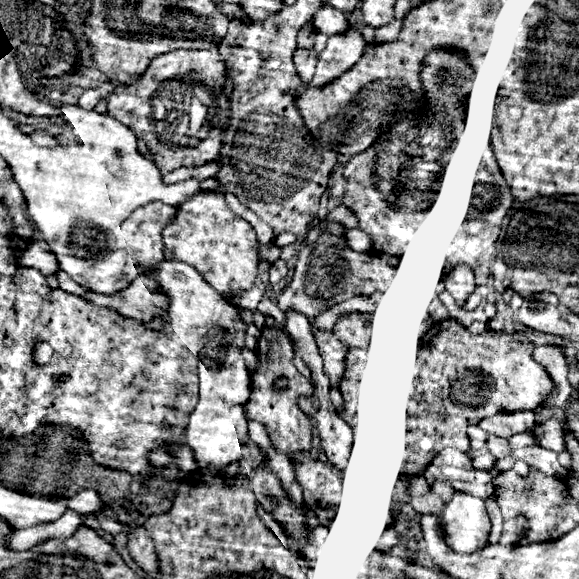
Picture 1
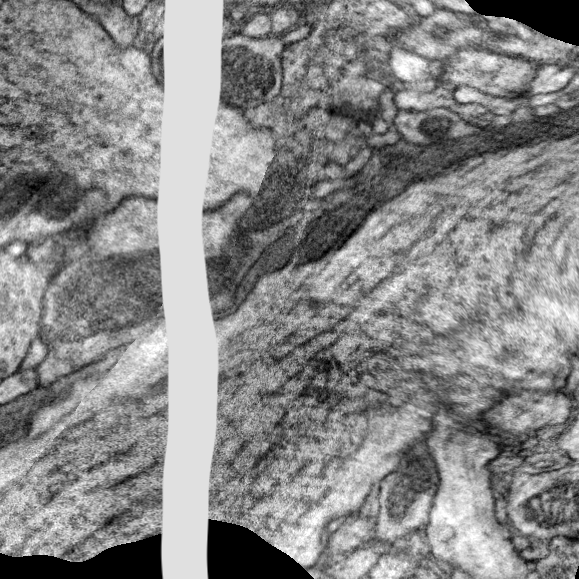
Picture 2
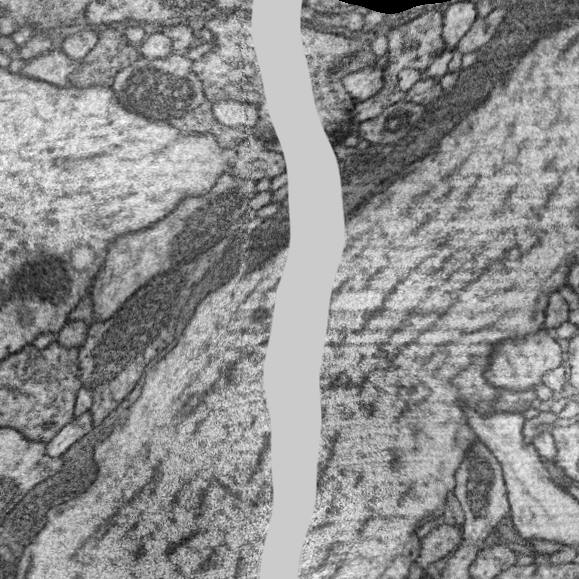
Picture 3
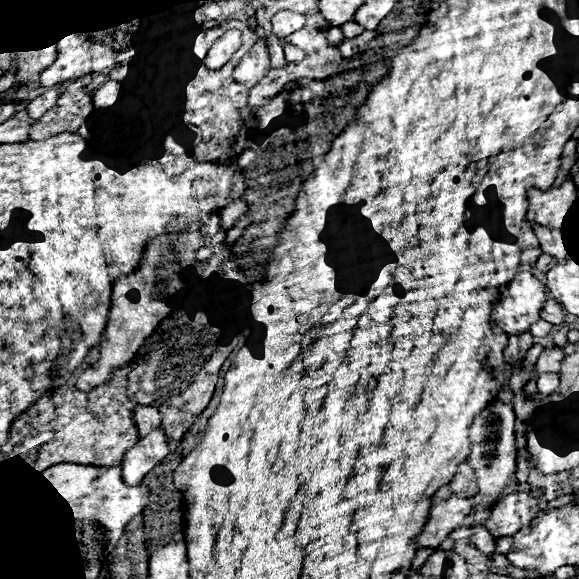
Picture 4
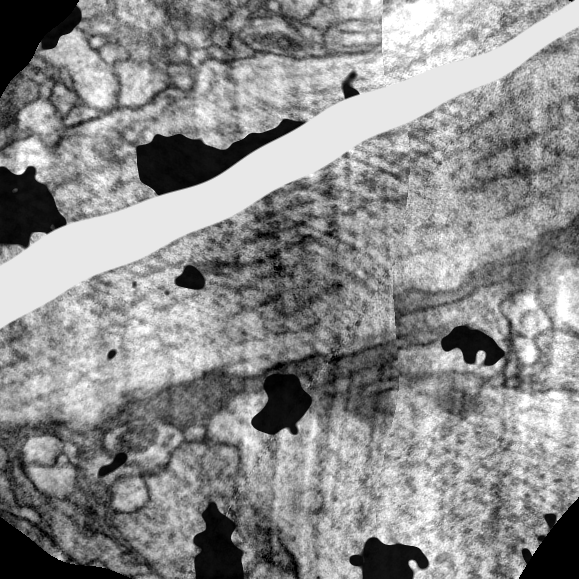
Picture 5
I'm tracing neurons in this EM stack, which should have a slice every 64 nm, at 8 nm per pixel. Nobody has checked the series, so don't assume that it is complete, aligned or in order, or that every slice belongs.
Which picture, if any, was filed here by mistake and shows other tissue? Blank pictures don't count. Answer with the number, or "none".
1

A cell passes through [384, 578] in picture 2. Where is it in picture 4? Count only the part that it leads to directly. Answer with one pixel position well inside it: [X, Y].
[512, 512]

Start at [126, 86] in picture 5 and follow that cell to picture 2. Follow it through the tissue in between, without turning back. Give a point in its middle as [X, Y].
[525, 413]

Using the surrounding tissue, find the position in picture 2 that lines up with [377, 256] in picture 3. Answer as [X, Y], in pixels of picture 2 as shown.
[388, 261]

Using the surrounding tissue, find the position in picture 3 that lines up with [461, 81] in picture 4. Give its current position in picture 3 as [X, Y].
[540, 122]

